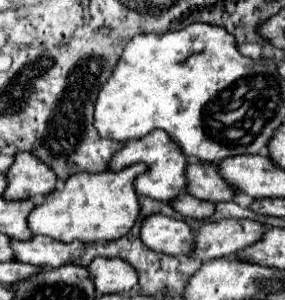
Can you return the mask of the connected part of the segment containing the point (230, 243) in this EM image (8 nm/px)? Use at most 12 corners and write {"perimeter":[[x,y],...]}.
{"perimeter":[[230,218],[196,232],[192,258],[208,262],[252,246],[264,224]]}

